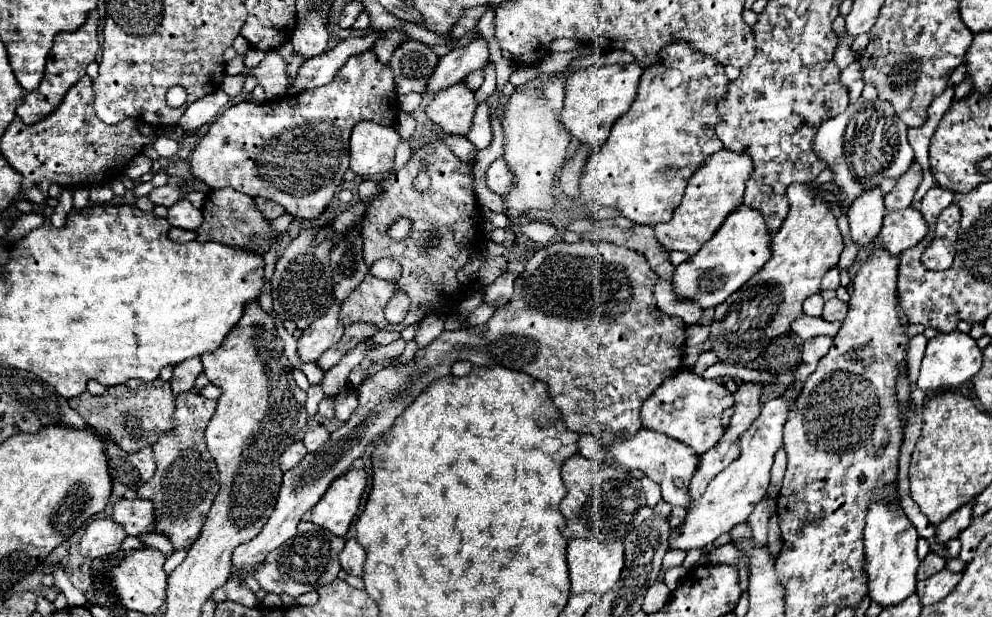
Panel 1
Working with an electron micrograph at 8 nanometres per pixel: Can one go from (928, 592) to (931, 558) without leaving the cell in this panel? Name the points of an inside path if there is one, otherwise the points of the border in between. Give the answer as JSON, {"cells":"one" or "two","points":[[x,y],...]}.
{"cells":"two","points":[[917,580],[923,581],[924,579],[928,579],[928,577],[932,577],[932,575],[935,575],[938,571],[941,571],[945,568]]}

